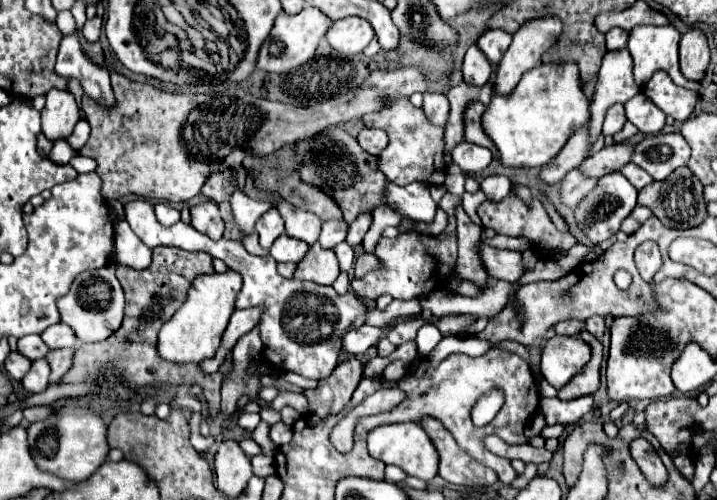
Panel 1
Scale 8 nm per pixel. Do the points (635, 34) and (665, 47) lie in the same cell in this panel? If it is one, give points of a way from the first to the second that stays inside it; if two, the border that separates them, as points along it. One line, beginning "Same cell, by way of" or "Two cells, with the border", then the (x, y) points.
Same cell, by way of (656, 46)

